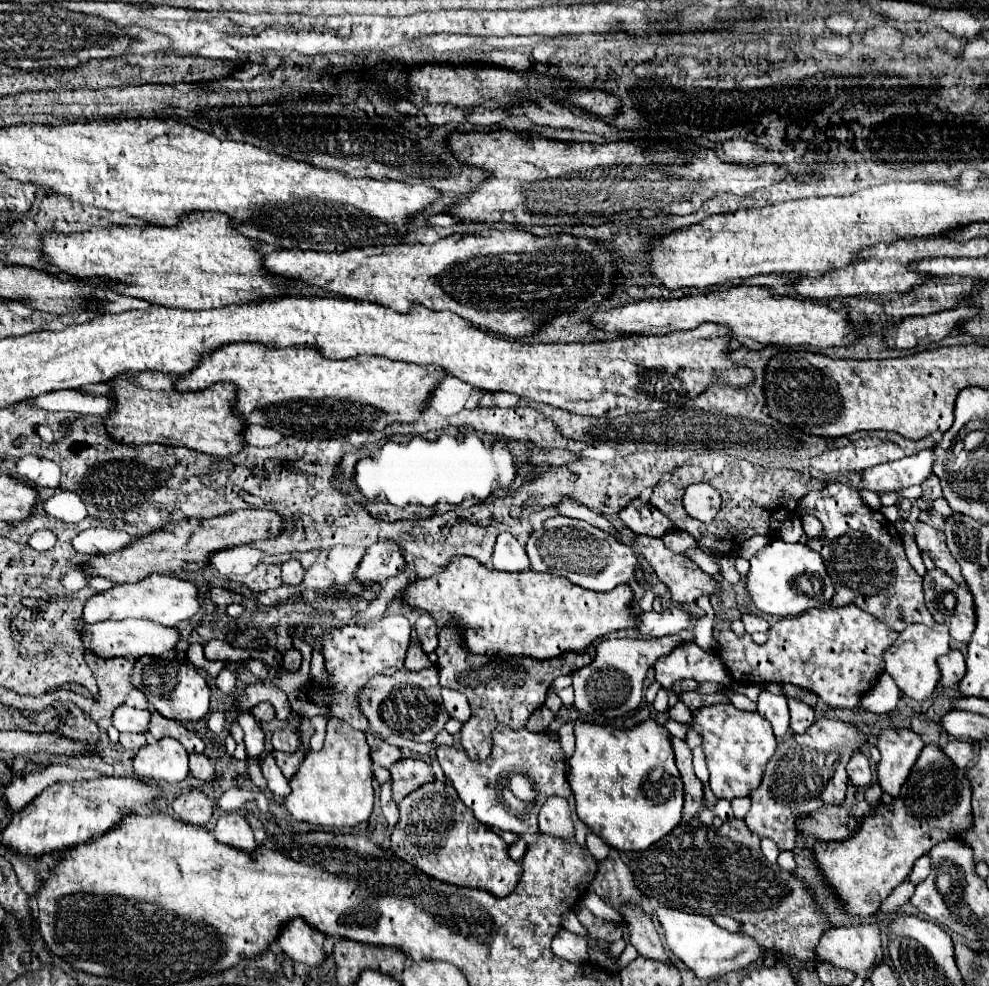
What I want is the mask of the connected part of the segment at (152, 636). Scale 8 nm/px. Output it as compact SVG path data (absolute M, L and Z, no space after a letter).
M124 619L124 621L102 621L102 623L94 623L94 625L86 625L84 631L90 635L90 647L86 647L88 653L100 657L100 659L116 659L116 657L124 657L124 659L140 659L146 655L152 657L160 657L164 653L168 653L170 649L176 647L180 633L172 627L164 627L152 621L144 621L144 619Z

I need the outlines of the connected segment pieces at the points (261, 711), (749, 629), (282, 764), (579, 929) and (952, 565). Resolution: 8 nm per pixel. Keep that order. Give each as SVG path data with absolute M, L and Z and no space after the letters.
M258 703L252 707L252 715L258 719L258 721L272 721L274 719L274 709L272 705L268 703Z
M742 615L742 621L746 627L746 633L756 633L756 631L766 633L770 629L770 623L762 615Z
M300 747L296 753L274 753L274 759L276 759L276 765L280 767L280 771L284 773L284 777L286 779L290 779L294 773L296 773L296 769L300 767L300 763L302 763L302 759L304 759L304 747Z
M574 911L564 913L564 917L562 917L562 927L568 929L568 931L572 931L572 933L576 933L576 935L586 937L586 929L580 925L580 921L578 921L576 915L574 915Z
M916 521L914 523L914 539L918 543L918 547L932 557L932 561L942 569L946 571L956 583L964 585L964 579L962 579L962 573L960 573L960 565L958 561L948 553L948 547L944 545L944 541L940 539L938 531L922 521Z

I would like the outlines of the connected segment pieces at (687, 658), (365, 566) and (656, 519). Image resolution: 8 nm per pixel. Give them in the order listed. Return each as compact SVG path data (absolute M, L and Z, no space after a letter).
M696 643L678 645L672 655L658 659L654 670L655 679L662 687L672 685L676 679L694 679L698 683L714 681L724 685L732 681L724 669L724 663L716 655L700 649Z
M378 541L366 549L356 577L360 581L378 581L378 577L398 575L404 565L404 553L396 541Z
M632 499L624 509L620 509L622 523L632 529L636 535L648 535L648 537L662 537L666 531L674 529L672 521L660 513L650 503L644 503L640 499Z

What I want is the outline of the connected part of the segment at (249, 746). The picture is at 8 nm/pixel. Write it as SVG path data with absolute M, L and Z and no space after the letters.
M242 713L236 723L242 727L244 731L244 745L246 745L246 755L248 759L254 759L262 753L264 749L264 733L262 729L258 727L256 719L250 715L250 713Z

